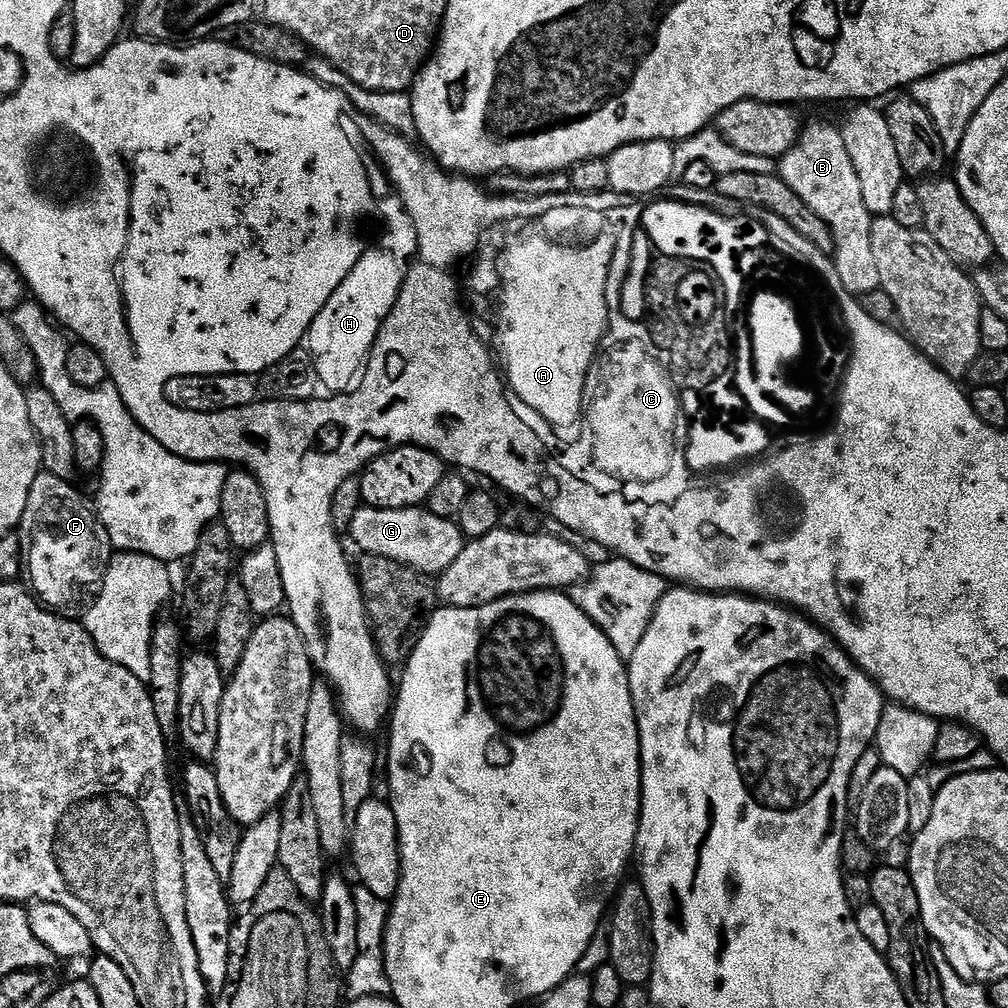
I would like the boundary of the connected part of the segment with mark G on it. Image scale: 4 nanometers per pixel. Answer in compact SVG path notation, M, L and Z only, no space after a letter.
M366 502L355 512L350 531L357 546L364 552L372 552L373 557L397 560L420 574L439 574L448 569L458 554L462 554L466 543L466 535L456 522L425 505L388 507Z

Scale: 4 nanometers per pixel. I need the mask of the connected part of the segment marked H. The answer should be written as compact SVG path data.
M364 252L354 270L339 284L338 290L330 296L312 323L308 339L315 358L314 366L319 381L321 378L323 384L332 389L330 391L342 392L349 389L363 371L372 351L371 340L376 326L396 296L404 272L402 268L402 262L397 256L388 252Z

